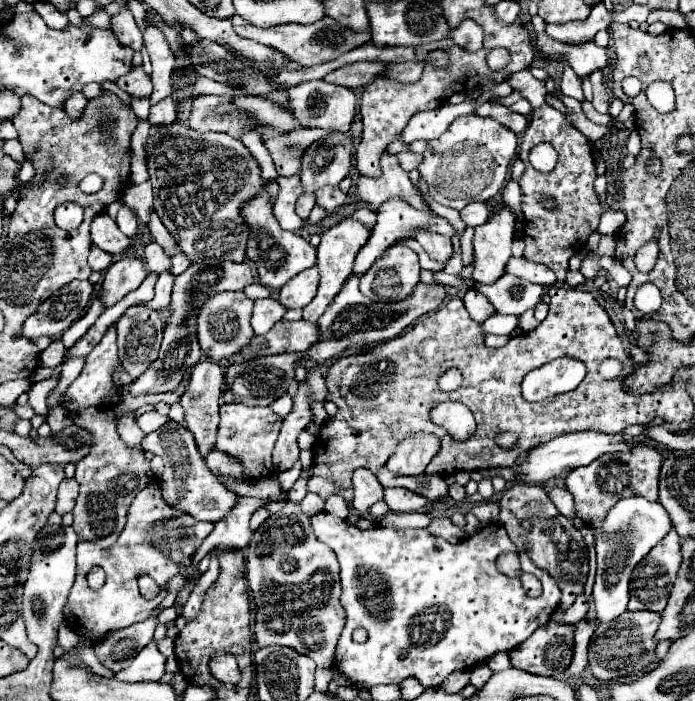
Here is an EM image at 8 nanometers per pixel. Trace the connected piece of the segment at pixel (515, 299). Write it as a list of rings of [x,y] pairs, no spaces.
[[[503,274],[497,282],[493,284],[481,284],[479,292],[485,294],[495,310],[499,314],[523,314],[529,308],[535,308],[535,304],[543,296],[543,286],[521,280],[513,274]]]

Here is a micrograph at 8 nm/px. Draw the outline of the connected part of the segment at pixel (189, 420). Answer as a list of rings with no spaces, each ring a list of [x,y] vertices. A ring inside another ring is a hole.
[[[199,362],[189,378],[187,392],[181,396],[181,406],[185,410],[185,424],[191,430],[195,444],[199,448],[199,454],[205,458],[209,452],[215,450],[215,436],[219,428],[219,396],[221,396],[221,384],[223,384],[223,368],[219,368],[215,362]]]

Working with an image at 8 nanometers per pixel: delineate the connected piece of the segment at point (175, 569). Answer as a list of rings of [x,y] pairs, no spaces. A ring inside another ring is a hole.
[[[153,480],[145,490],[135,496],[133,504],[129,506],[125,530],[121,532],[115,544],[111,544],[105,552],[89,552],[87,540],[79,540],[77,578],[65,602],[65,620],[71,630],[83,638],[99,640],[107,632],[147,620],[151,610],[157,608],[165,598],[167,582],[189,566],[195,550],[207,538],[211,528],[211,522],[197,522],[195,518],[189,518],[187,514],[177,512],[175,508],[165,504],[161,488]],[[93,566],[101,566],[107,574],[105,586],[99,590],[91,590],[87,584],[87,572]],[[139,574],[149,574],[161,586],[161,594],[155,600],[145,600],[137,592]]]

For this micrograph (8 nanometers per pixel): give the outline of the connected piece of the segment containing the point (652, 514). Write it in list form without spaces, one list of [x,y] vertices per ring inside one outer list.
[[[631,496],[619,500],[605,516],[603,526],[593,530],[595,548],[597,548],[597,580],[593,588],[593,600],[597,606],[599,622],[611,622],[627,610],[629,602],[629,580],[631,572],[649,550],[667,536],[673,528],[667,510],[659,502],[649,502],[641,496]]]

